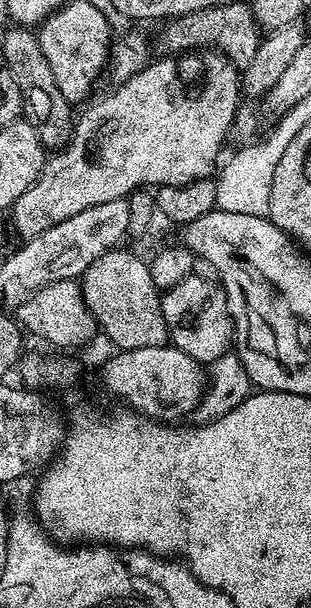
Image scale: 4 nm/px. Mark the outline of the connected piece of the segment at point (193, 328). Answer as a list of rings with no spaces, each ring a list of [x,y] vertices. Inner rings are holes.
[[[191,275],[181,281],[181,285],[173,285],[173,289],[162,292],[161,298],[167,334],[172,346],[204,365],[213,365],[230,352],[237,324],[227,304],[227,294],[218,282],[203,281]]]

